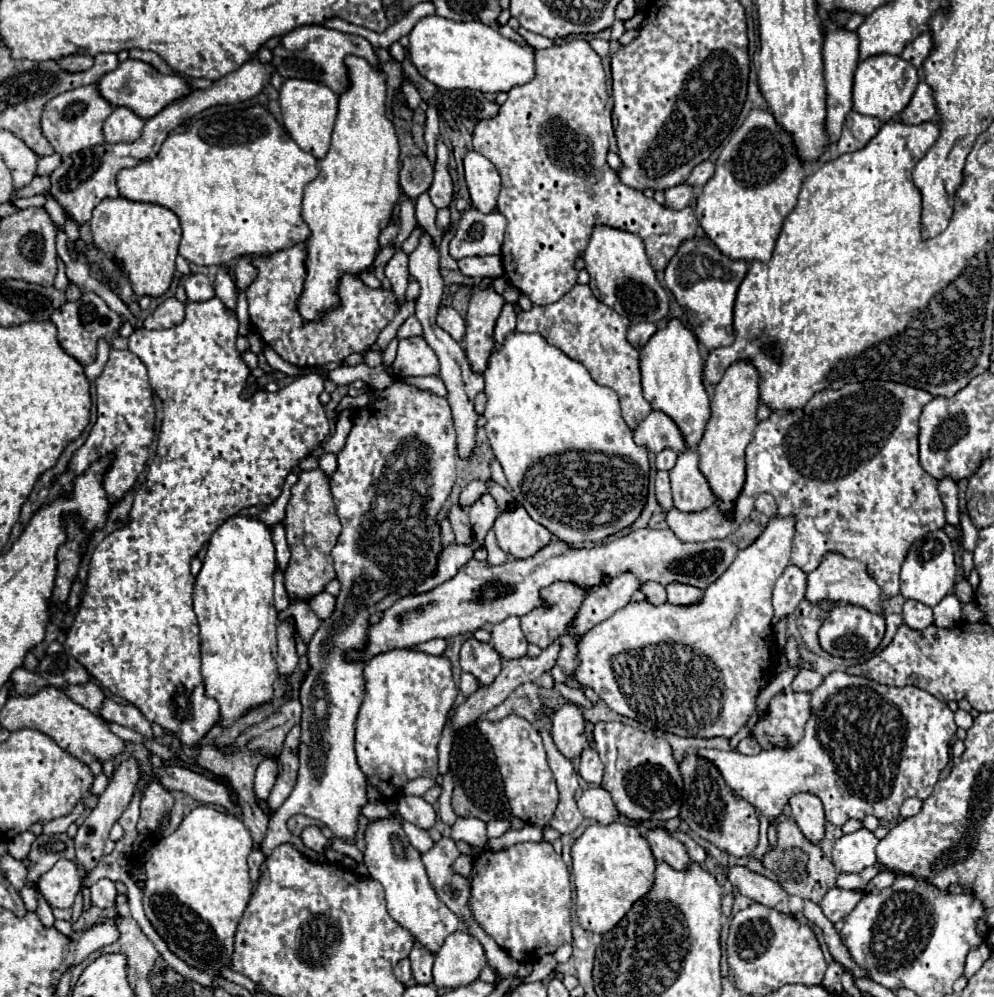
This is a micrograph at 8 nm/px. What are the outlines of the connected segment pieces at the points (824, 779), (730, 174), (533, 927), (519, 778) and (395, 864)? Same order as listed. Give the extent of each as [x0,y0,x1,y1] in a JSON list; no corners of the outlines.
[[698,670,956,828],[696,110,806,262],[470,842,572,964],[477,716,560,830],[364,820,460,954]]

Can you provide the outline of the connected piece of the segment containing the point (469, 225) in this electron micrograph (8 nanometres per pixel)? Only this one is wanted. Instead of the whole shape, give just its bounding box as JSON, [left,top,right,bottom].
[450,208,506,260]

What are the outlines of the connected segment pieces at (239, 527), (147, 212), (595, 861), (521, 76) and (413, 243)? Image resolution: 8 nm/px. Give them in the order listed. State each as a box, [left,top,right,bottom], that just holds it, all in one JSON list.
[[194,516,278,726],[90,198,180,296],[572,822,656,934],[408,16,534,92],[401,226,424,255]]

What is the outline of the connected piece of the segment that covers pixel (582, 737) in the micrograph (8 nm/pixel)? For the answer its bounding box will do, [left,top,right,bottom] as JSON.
[552,702,586,760]

